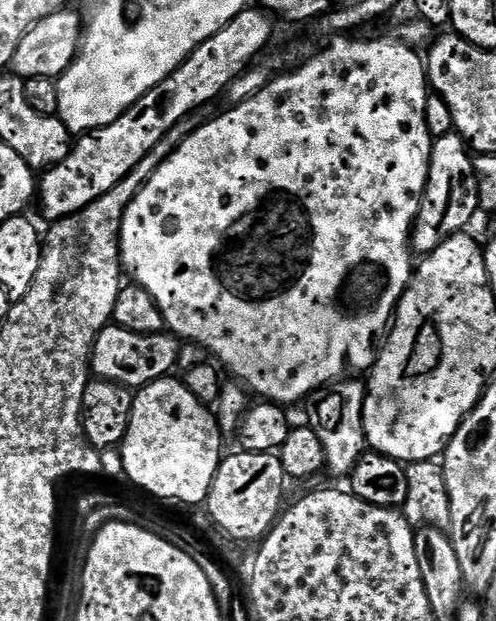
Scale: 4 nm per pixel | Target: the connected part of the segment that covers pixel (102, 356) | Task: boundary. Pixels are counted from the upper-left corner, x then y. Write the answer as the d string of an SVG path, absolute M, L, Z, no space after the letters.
M111 324L97 336L91 371L103 381L118 382L139 390L156 379L167 377L177 367L180 347L181 341L170 332L138 334Z

